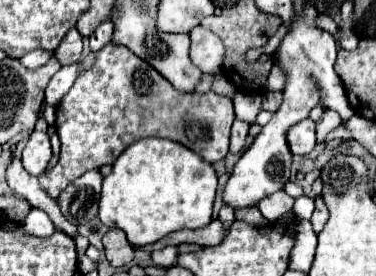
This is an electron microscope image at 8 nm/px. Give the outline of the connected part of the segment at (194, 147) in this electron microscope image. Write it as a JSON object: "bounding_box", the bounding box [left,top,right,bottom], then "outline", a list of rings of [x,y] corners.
{"bounding_box":[39,43,235,199],"outline":[[[107,43],[103,49],[95,53],[95,63],[89,69],[79,71],[73,87],[63,95],[63,99],[57,105],[55,127],[61,139],[61,155],[59,163],[51,171],[39,175],[39,183],[45,191],[49,191],[53,199],[57,199],[65,185],[69,185],[71,181],[75,181],[77,177],[91,169],[115,163],[115,159],[141,137],[163,137],[177,141],[213,165],[225,159],[225,155],[229,153],[229,133],[233,119],[235,113],[231,97],[219,95],[215,91],[203,95],[175,91],[165,77],[161,77],[153,67],[149,67],[149,63],[133,55],[133,51],[115,43]]]}

